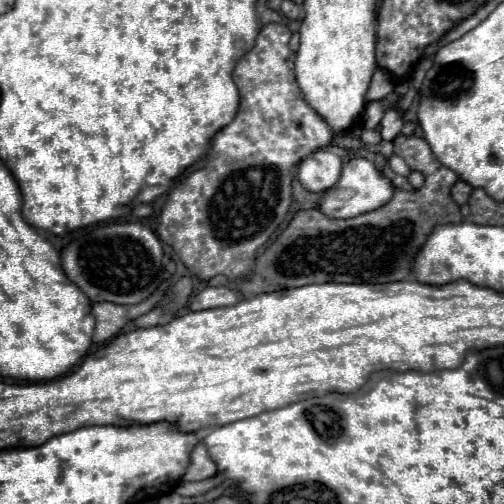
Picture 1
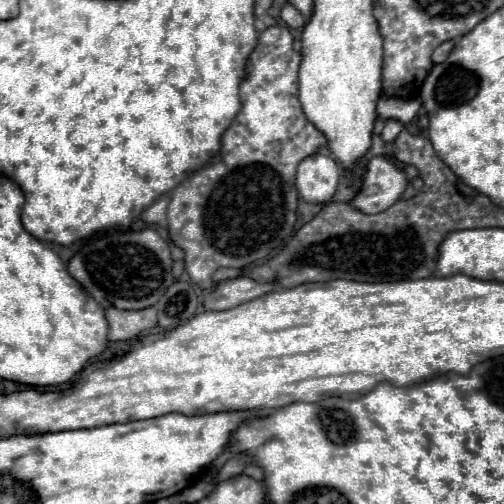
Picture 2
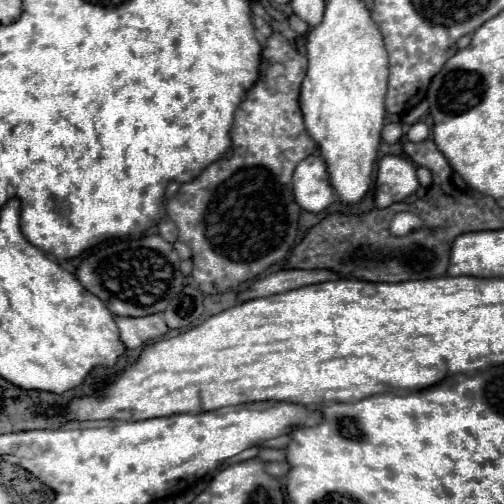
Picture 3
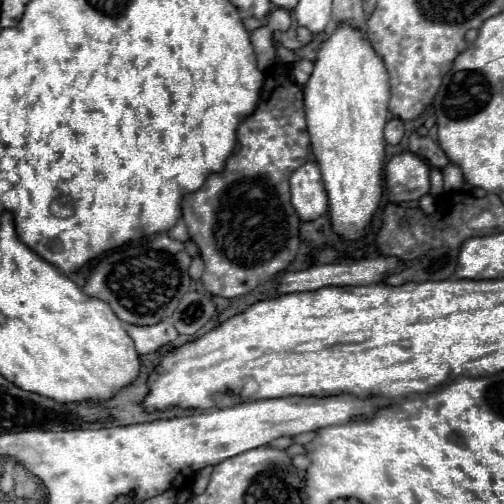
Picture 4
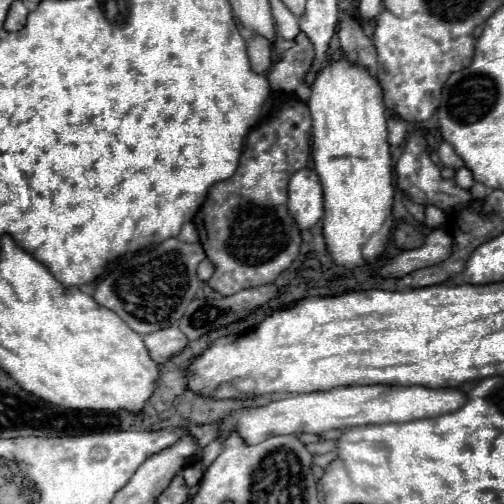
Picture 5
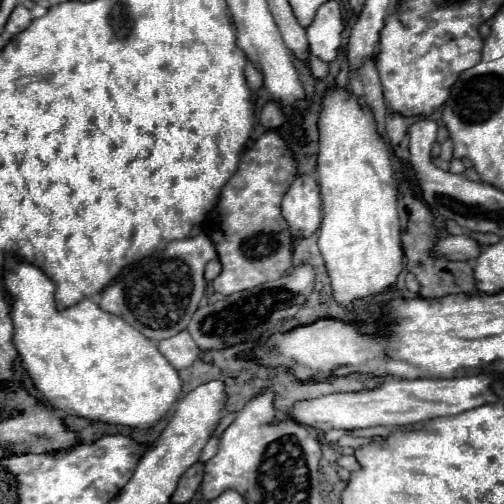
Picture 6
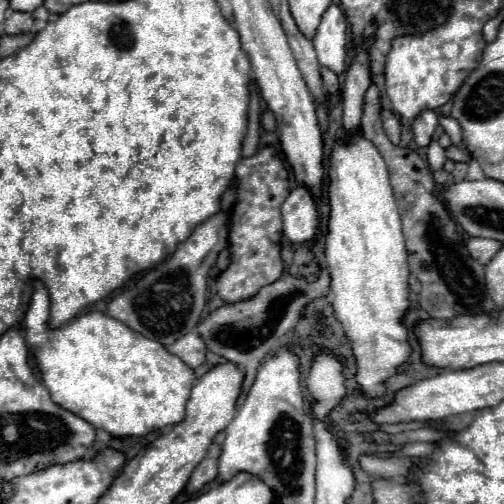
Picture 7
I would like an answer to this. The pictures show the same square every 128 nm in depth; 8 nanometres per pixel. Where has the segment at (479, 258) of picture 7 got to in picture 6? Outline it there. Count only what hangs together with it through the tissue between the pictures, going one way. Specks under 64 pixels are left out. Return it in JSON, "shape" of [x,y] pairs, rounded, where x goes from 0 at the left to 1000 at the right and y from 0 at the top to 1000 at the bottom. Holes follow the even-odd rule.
{"shape":[[[877,468],[857,492],[857,508],[881,508],[885,516],[940,516],[956,488],[933,468]]]}

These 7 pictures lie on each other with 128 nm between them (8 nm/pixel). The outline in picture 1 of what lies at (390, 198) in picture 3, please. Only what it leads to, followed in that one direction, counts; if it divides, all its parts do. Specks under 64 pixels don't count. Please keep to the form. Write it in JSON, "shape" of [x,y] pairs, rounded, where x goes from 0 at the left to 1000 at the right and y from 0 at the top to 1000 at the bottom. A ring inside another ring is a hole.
{"shape":[[[702,313],[690,325],[683,325],[675,357],[651,381],[639,385],[627,413],[643,421],[651,433],[702,433],[762,409],[778,393],[778,381],[778,361],[758,341],[750,341],[738,321],[730,321],[726,313]]]}

